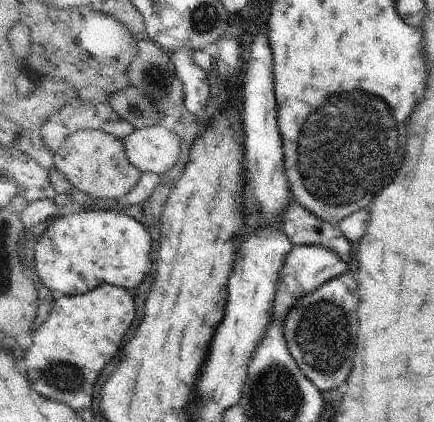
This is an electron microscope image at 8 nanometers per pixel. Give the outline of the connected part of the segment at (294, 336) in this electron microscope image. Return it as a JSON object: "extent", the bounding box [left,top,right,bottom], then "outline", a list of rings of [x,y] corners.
{"extent":[285,271,360,391],"outline":[[[350,271],[326,283],[319,291],[306,296],[292,309],[285,322],[285,337],[291,353],[308,378],[321,391],[342,387],[354,369],[358,331],[360,331],[360,285]]]}

